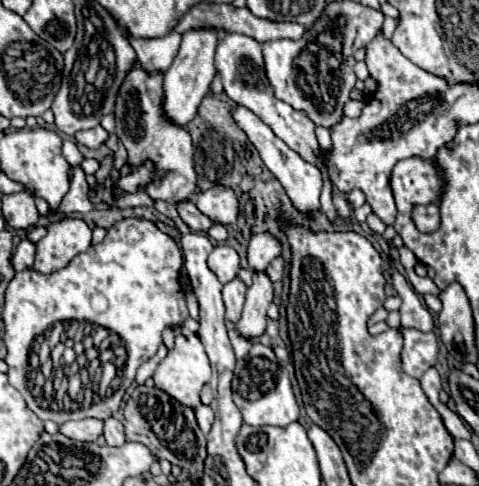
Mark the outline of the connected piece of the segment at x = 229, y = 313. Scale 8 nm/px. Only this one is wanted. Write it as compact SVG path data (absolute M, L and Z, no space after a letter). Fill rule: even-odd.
M236 277L230 283L224 285L222 289L224 303L226 303L226 319L232 323L238 323L242 307L244 307L244 297L246 297L246 285Z

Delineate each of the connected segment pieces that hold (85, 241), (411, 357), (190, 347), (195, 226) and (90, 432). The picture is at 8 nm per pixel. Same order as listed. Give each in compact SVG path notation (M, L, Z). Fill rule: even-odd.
M64 219L48 225L48 235L36 245L36 261L32 269L48 275L64 269L76 255L90 247L92 231L82 219Z
M400 327L404 347L402 347L402 369L420 379L426 369L436 365L438 357L438 343L434 331L418 331L418 329L408 329Z
M178 335L174 349L168 351L166 359L158 365L158 369L156 369L156 373L154 373L152 379L154 379L154 383L156 383L158 389L166 391L178 403L196 409L198 403L200 403L200 389L210 379L210 361L208 361L208 355L206 355L204 345L200 343L200 339L198 337L186 339L184 335Z
M188 201L188 203L178 203L176 209L178 209L182 221L184 221L192 231L204 231L204 233L206 233L206 231L214 225L214 221L212 221L210 217L206 217L192 201Z
M80 419L80 421L68 421L64 425L60 425L60 433L74 439L74 441L96 441L102 435L104 429L104 421L100 419Z

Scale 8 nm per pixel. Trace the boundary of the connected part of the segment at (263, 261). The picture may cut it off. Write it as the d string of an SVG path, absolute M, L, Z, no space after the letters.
M264 231L264 233L258 233L258 235L252 235L250 239L250 245L248 245L248 265L250 265L250 271L262 271L268 267L268 263L278 257L282 253L282 245L280 241Z

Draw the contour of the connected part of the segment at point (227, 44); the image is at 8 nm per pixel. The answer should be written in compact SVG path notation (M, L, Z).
M226 33L224 41L216 49L216 69L222 75L224 81L224 93L238 105L244 105L254 115L258 115L276 137L280 137L290 149L294 149L302 159L308 163L316 163L316 151L320 149L316 135L314 135L314 123L306 115L306 111L296 111L292 105L280 101L274 97L274 89L266 77L264 59L262 59L262 45L240 33Z

